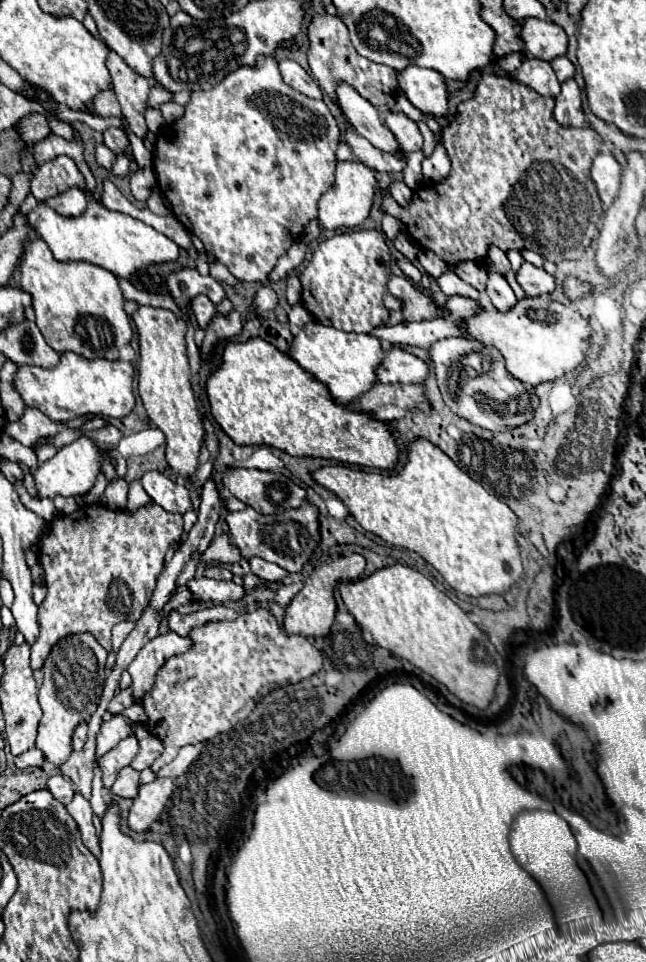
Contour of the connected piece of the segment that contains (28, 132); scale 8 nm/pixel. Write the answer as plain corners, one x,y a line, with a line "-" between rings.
27,115
27,117
23,117
21,123
19,123
19,129
21,129
21,139
27,143
27,147
35,145
37,141
45,139
51,133
45,115

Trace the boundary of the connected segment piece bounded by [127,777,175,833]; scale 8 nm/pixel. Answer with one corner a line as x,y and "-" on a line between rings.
157,777
153,783
141,785
139,795
133,799
133,807
129,811
129,827
137,833
147,831
151,823
157,821
163,813
163,807
169,801
173,789
175,783
169,777

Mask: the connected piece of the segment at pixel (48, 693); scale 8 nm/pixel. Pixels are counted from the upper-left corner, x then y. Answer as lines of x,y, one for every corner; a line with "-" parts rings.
89,633
69,635
51,649
51,655
43,665
45,679
39,689
39,705
43,717
39,721
37,741
35,741
35,747
43,751
45,763
61,767
69,759
73,751
71,737
77,723
83,723
89,715
93,715
101,699
103,683
107,677
105,671
107,655
109,655
107,649
103,649

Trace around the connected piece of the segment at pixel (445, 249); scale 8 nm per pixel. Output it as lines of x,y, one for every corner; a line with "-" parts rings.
483,75
475,95
459,105
459,119
443,129
443,145
453,163
451,173
441,183
415,191
407,209
399,207
395,199
385,193
383,211
401,219
409,235
449,267
461,261
483,263
491,245
503,251
525,247
553,263
579,259
585,253
583,235
589,227
593,209
601,205
597,187
591,179
591,163
601,149
601,137
591,127
561,127
553,119
553,103
553,97
543,97
523,83
507,77

